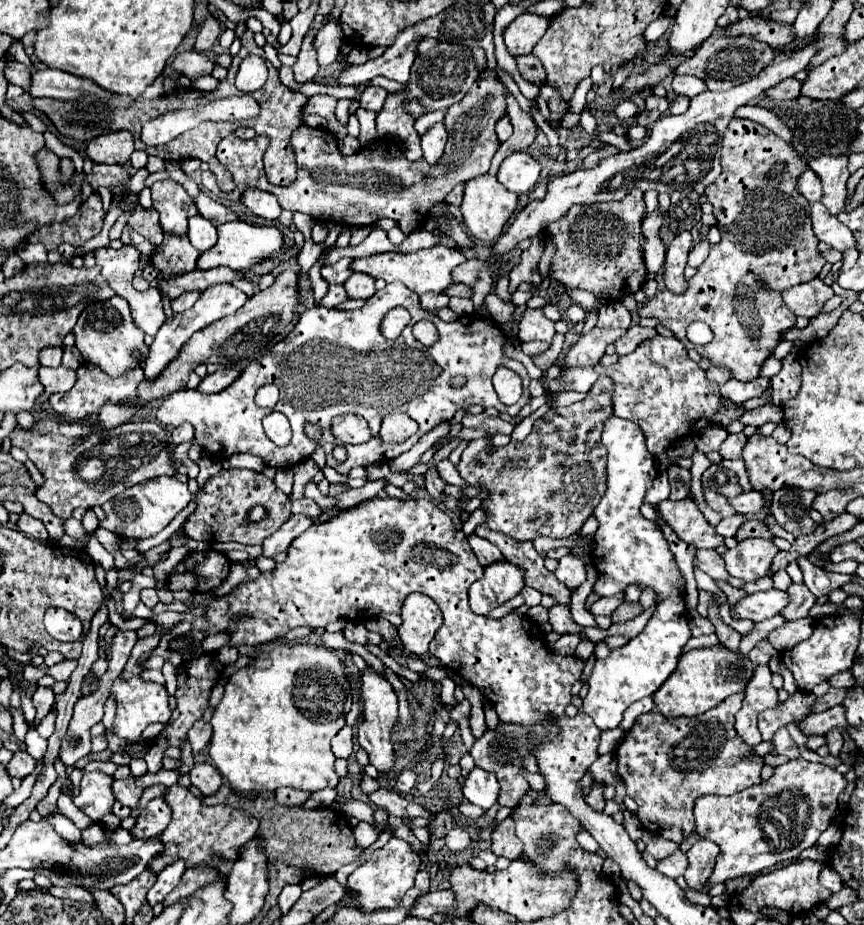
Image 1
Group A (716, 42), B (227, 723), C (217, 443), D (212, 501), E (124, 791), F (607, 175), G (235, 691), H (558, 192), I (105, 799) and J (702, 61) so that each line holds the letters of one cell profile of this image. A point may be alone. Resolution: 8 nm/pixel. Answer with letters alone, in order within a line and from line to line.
A J
B G
C
D
E
F H
I

